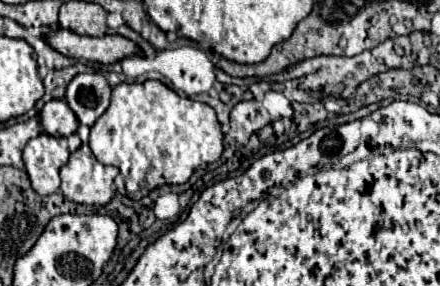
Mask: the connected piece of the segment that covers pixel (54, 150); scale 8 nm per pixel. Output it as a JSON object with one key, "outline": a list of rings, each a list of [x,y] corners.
{"outline":[[[39,134],[29,140],[23,150],[25,170],[31,178],[33,190],[41,196],[59,190],[59,170],[69,162],[69,156],[81,148],[81,138],[77,134],[55,138],[49,134]]]}

